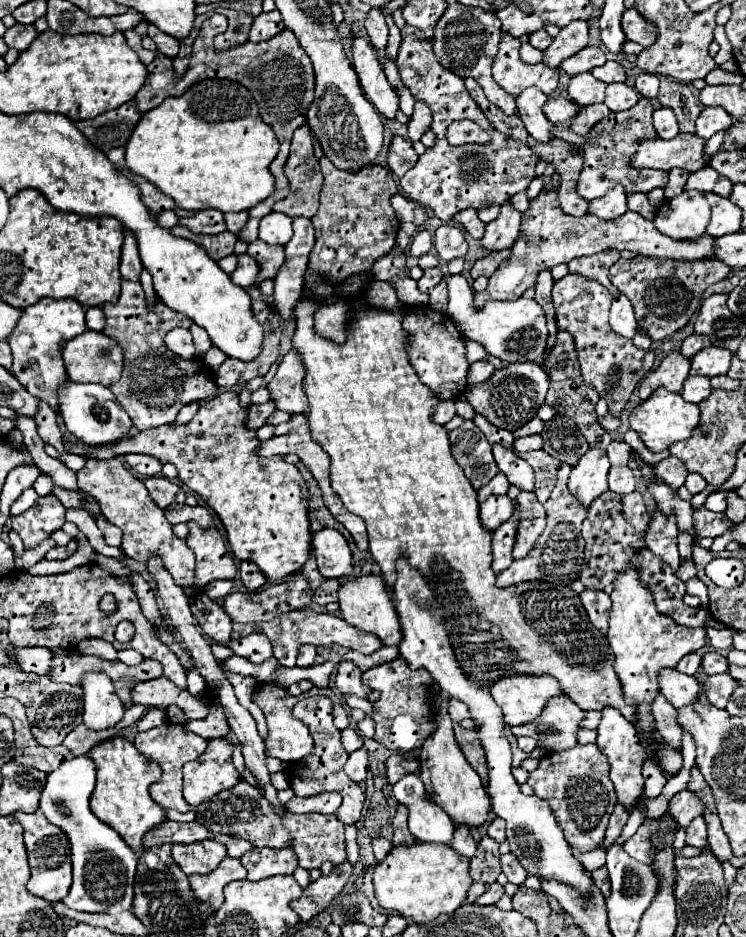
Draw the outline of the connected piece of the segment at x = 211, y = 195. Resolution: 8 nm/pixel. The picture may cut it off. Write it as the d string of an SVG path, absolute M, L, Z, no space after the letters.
M200 80L180 98L170 96L160 106L142 114L126 144L126 166L174 198L184 210L216 208L222 212L242 212L274 192L274 176L268 166L276 154L278 140L272 128L258 116L258 106L244 86L232 80Z

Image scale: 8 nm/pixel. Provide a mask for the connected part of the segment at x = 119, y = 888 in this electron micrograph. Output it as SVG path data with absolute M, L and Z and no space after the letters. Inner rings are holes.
M78 756L61 764L48 774L48 782L40 796L40 810L44 816L60 826L70 840L74 882L68 896L62 900L72 910L82 912L128 912L134 902L134 874L138 854L126 846L116 830L100 822L88 806L96 784L95 764L86 756ZM66 790L66 792L64 792ZM84 794L84 798L82 798Z

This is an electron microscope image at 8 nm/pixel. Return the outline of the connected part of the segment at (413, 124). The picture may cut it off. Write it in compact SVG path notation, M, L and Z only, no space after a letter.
M416 100L416 106L414 106L414 114L408 122L408 136L412 142L418 142L420 136L424 134L424 130L430 126L432 122L432 114L430 114L430 108L424 104L424 100Z

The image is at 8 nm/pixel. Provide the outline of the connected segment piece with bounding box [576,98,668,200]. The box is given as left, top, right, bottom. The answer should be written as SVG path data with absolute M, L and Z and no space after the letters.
M640 98L636 106L632 106L626 112L620 114L610 114L608 118L600 120L588 134L584 144L580 146L580 156L584 160L584 168L580 172L578 184L576 184L576 192L586 198L586 200L594 200L604 196L608 190L612 190L614 186L624 186L626 196L632 196L636 192L648 194L654 188L664 188L668 182L668 172L664 170L646 170L646 168L634 168L630 164L632 156L636 154L640 142L644 140L654 140L658 138L654 124L652 124L652 104L648 98Z

